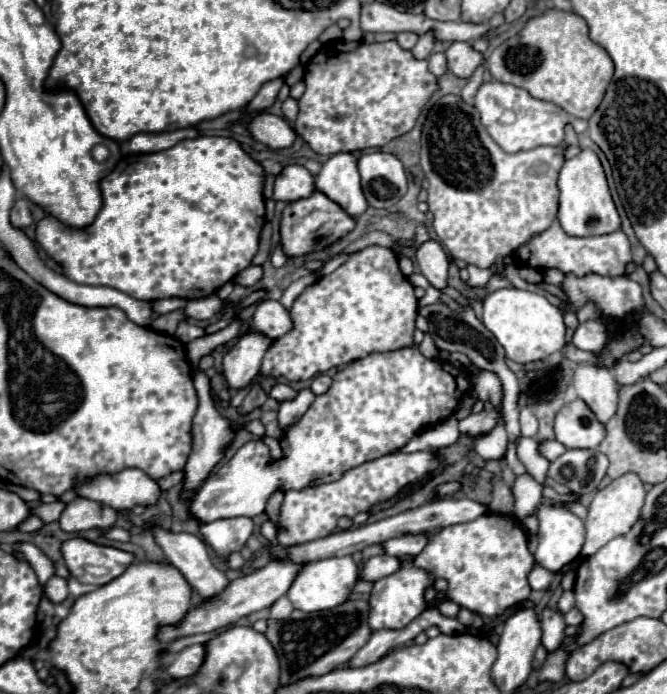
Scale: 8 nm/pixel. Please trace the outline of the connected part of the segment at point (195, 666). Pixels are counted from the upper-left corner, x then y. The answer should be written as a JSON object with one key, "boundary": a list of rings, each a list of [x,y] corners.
{"boundary":[[[203,644],[189,646],[189,648],[185,648],[173,656],[173,660],[167,666],[167,674],[173,678],[191,678],[199,672],[203,658],[205,658],[205,646]]]}

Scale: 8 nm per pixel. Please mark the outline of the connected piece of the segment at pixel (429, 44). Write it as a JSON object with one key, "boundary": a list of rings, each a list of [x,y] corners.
{"boundary":[[[427,32],[425,36],[419,38],[419,42],[417,42],[415,48],[411,50],[411,54],[413,54],[413,58],[417,58],[417,60],[425,60],[425,58],[429,58],[433,46],[435,46],[435,38],[433,38],[431,32]]]}

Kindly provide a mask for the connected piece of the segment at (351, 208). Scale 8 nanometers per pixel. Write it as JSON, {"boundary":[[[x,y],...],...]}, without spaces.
{"boundary":[[[339,152],[331,156],[317,180],[315,186],[319,192],[323,192],[327,198],[331,198],[335,204],[339,204],[351,218],[357,218],[367,210],[367,200],[361,192],[359,184],[359,172],[357,172],[357,158],[353,154]]]}

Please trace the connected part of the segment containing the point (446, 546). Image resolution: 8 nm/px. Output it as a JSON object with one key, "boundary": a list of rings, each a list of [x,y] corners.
{"boundary":[[[487,512],[479,516],[473,522],[463,522],[455,526],[447,526],[439,530],[439,534],[431,534],[427,546],[411,560],[413,566],[427,570],[433,578],[445,578],[447,580],[447,598],[459,604],[461,608],[467,608],[481,616],[499,616],[507,608],[523,602],[531,594],[531,586],[527,582],[529,572],[535,568],[535,558],[529,552],[527,546],[527,534],[521,528],[521,524],[503,514]]]}

